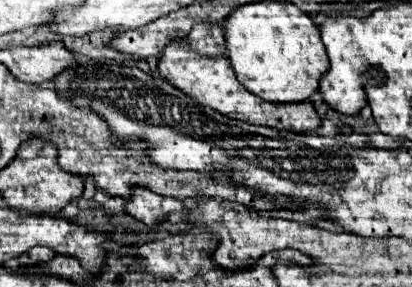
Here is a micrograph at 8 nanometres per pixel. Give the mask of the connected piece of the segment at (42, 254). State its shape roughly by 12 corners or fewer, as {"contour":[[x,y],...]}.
{"contour":[[32,247],[20,265],[32,267],[52,259],[50,247]]}

